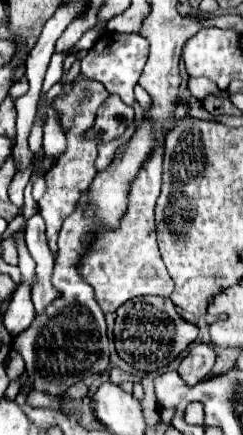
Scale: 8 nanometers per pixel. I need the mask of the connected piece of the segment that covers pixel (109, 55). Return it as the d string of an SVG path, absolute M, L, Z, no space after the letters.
M105 32L99 36L95 46L89 50L89 54L81 60L81 72L87 78L99 80L111 94L117 94L125 104L133 106L133 102L135 102L133 88L143 72L143 66L147 62L147 54L149 54L149 44L139 34Z

